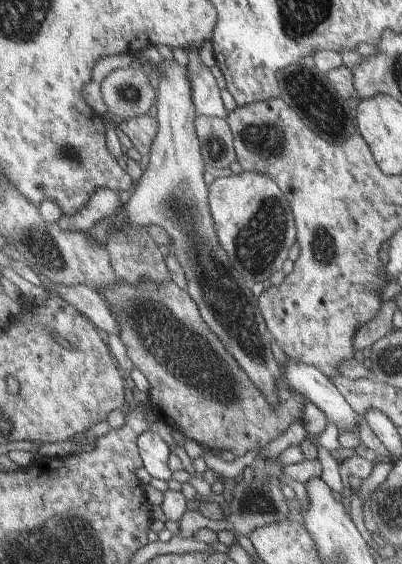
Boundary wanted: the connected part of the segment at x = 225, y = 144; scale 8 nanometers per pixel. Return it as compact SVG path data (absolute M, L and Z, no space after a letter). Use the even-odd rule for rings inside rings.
M198 114L194 130L200 145L200 156L207 170L225 169L236 159L232 133L225 119Z

